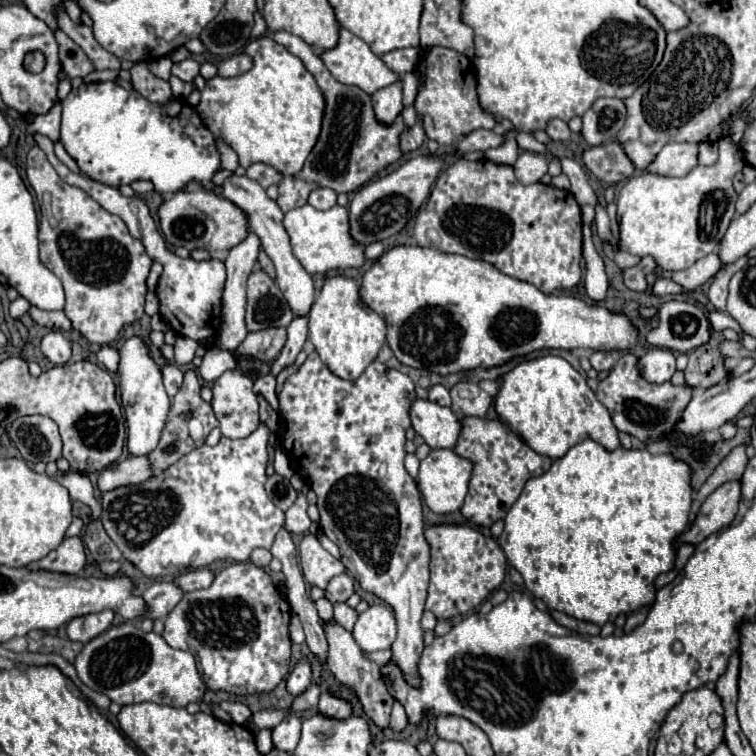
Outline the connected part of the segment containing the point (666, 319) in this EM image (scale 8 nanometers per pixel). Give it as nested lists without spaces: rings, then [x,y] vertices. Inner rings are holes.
[[[671,299],[671,301],[665,301],[661,307],[659,307],[659,325],[655,329],[649,331],[647,335],[647,341],[649,345],[653,347],[667,347],[667,349],[673,349],[673,351],[681,351],[681,353],[687,353],[691,349],[697,349],[699,345],[707,343],[711,337],[711,323],[707,319],[707,315],[693,303],[687,303],[687,301],[677,301],[677,299]],[[687,313],[691,317],[689,323],[681,323],[681,315]]]

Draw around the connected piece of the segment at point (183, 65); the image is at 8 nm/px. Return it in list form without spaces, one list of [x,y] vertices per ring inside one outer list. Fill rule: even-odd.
[[[185,59],[181,63],[174,63],[171,73],[185,83],[193,83],[193,79],[199,75],[199,63],[193,59]]]

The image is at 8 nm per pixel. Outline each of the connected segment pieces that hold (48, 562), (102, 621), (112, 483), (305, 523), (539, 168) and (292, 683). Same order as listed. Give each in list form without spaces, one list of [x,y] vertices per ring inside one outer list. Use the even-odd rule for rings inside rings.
[[[69,537],[47,557],[31,563],[29,569],[45,569],[45,571],[57,571],[57,573],[81,573],[85,567],[85,561],[87,557],[85,557],[85,547],[83,547],[81,537]]]
[[[105,609],[101,613],[93,613],[93,615],[83,615],[77,619],[71,619],[67,623],[67,635],[71,641],[79,641],[79,643],[87,643],[93,637],[101,635],[103,631],[107,631],[111,627],[115,619],[115,613]]]
[[[129,457],[125,461],[119,461],[99,471],[97,485],[105,493],[105,491],[111,491],[123,485],[139,485],[147,481],[151,475],[153,471],[151,471],[151,463],[147,457]]]
[[[303,489],[297,501],[285,511],[285,529],[289,533],[307,533],[309,527],[311,527],[311,519],[307,515],[307,499],[305,499],[305,489]]]
[[[525,151],[519,155],[519,159],[513,167],[515,167],[515,177],[521,183],[529,185],[529,183],[537,183],[547,173],[547,159],[543,155]]]
[[[301,659],[287,677],[287,691],[295,697],[295,695],[303,693],[309,687],[309,683],[311,683],[311,667],[305,659]]]

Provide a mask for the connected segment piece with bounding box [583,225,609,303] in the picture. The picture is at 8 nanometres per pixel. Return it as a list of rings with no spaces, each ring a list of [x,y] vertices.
[[[585,225],[583,229],[583,255],[587,261],[587,271],[585,271],[585,289],[587,295],[593,301],[603,301],[609,289],[609,277],[605,273],[605,263],[603,257],[595,251],[593,241],[591,241],[591,229]]]

